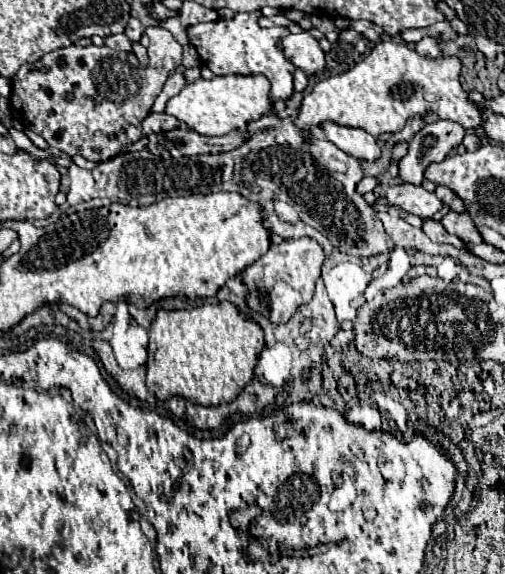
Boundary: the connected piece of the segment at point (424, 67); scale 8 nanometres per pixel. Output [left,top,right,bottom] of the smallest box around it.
[296,40,484,136]

